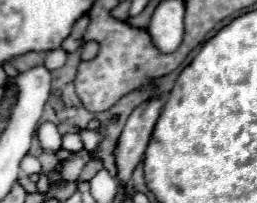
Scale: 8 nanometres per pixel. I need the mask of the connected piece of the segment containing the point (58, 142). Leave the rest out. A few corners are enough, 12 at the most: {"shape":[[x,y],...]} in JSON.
{"shape":[[44,122],[38,138],[44,150],[62,148],[62,136],[52,122]]}

